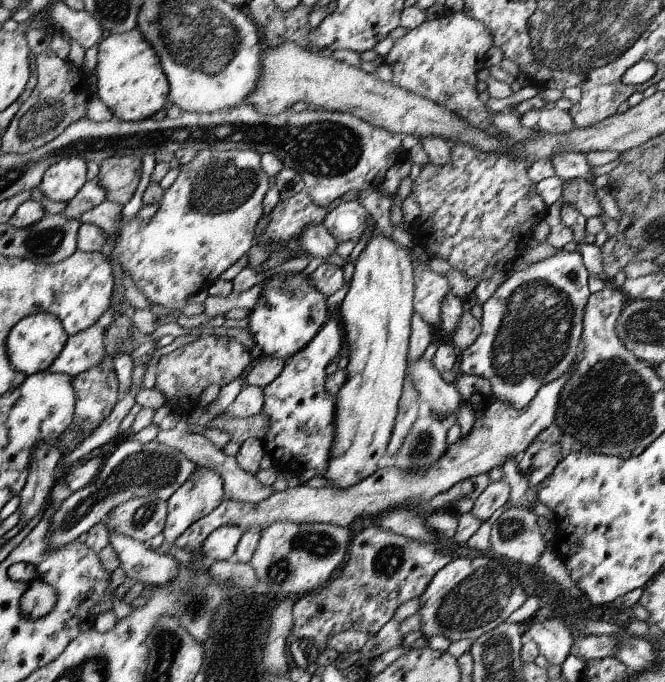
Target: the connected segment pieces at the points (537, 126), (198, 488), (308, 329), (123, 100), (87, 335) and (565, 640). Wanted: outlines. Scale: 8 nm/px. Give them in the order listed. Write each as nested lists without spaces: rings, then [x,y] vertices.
[[[559,108],[529,110],[519,116],[519,124],[521,128],[529,128],[539,134],[565,134],[575,128],[569,114]]]
[[[195,468],[193,476],[183,482],[167,500],[167,520],[165,520],[165,528],[163,528],[163,546],[173,546],[173,542],[199,518],[211,514],[211,510],[215,510],[215,506],[221,504],[221,500],[225,498],[223,494],[223,480],[217,472],[213,470],[205,470],[205,468]]]
[[[279,272],[277,276],[267,278],[261,290],[255,308],[249,318],[245,318],[249,334],[265,358],[293,358],[293,354],[303,350],[303,346],[315,338],[323,322],[327,322],[327,298],[317,292],[309,276],[303,276],[301,272]]]
[[[139,28],[125,34],[105,34],[97,44],[97,64],[95,64],[95,96],[111,110],[113,118],[123,122],[141,122],[157,114],[169,96],[169,84],[163,76],[157,54],[143,40]]]
[[[93,324],[87,330],[69,336],[63,350],[57,354],[57,358],[51,362],[51,366],[45,372],[65,374],[73,378],[81,372],[91,370],[91,366],[97,366],[105,358],[103,334],[105,330]]]
[[[557,618],[529,624],[523,632],[523,638],[531,640],[537,646],[539,656],[547,660],[547,666],[563,666],[573,642],[573,636],[565,628],[565,622]]]

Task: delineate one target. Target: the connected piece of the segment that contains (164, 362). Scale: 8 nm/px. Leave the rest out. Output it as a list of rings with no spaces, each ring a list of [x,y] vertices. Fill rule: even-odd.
[[[205,334],[205,338],[197,338],[193,340],[191,344],[185,344],[185,346],[179,346],[177,350],[161,356],[157,360],[157,366],[155,366],[155,384],[153,388],[159,390],[165,398],[165,404],[169,404],[169,408],[175,404],[175,400],[179,398],[179,392],[181,394],[187,394],[187,402],[199,402],[199,396],[201,392],[209,386],[209,384],[217,384],[219,388],[227,386],[229,382],[233,382],[235,378],[241,376],[241,372],[253,362],[251,358],[251,352],[239,344],[237,340],[233,338],[215,338],[215,336],[209,336]],[[175,372],[179,376],[179,384],[181,384],[181,390],[177,388],[175,390]]]

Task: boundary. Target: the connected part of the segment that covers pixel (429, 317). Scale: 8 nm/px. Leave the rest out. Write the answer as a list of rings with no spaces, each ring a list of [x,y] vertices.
[[[413,256],[413,274],[417,274],[413,286],[413,312],[431,328],[439,326],[441,300],[451,292],[449,276],[439,276],[427,268],[427,262],[417,262]]]

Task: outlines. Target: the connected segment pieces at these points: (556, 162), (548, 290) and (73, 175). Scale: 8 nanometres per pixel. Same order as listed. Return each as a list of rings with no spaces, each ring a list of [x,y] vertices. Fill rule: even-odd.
[[[559,152],[559,154],[555,154],[551,158],[551,164],[553,164],[555,176],[561,182],[581,178],[581,180],[585,180],[589,184],[595,184],[595,174],[591,172],[591,166],[587,164],[585,154],[579,154],[579,152]]]
[[[557,250],[555,256],[533,262],[529,268],[509,276],[503,284],[497,286],[491,298],[481,304],[481,334],[469,348],[459,352],[459,372],[463,376],[487,380],[495,400],[509,402],[513,408],[527,406],[527,402],[543,384],[565,374],[571,368],[573,360],[579,358],[583,332],[581,316],[583,306],[591,294],[587,288],[587,276],[589,274],[583,268],[581,254],[565,250]]]
[[[61,158],[55,162],[55,166],[49,166],[43,172],[39,192],[51,202],[71,202],[71,198],[75,198],[75,194],[87,182],[85,176],[87,164],[83,158]]]

